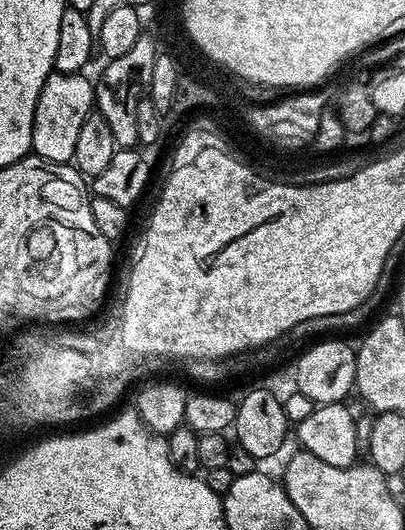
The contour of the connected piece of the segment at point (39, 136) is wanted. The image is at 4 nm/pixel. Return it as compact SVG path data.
M57 72L46 78L42 94L38 94L38 106L34 110L32 127L32 152L43 160L55 164L66 164L74 154L74 145L78 142L78 133L82 122L93 115L96 103L96 90L91 79L79 72Z

